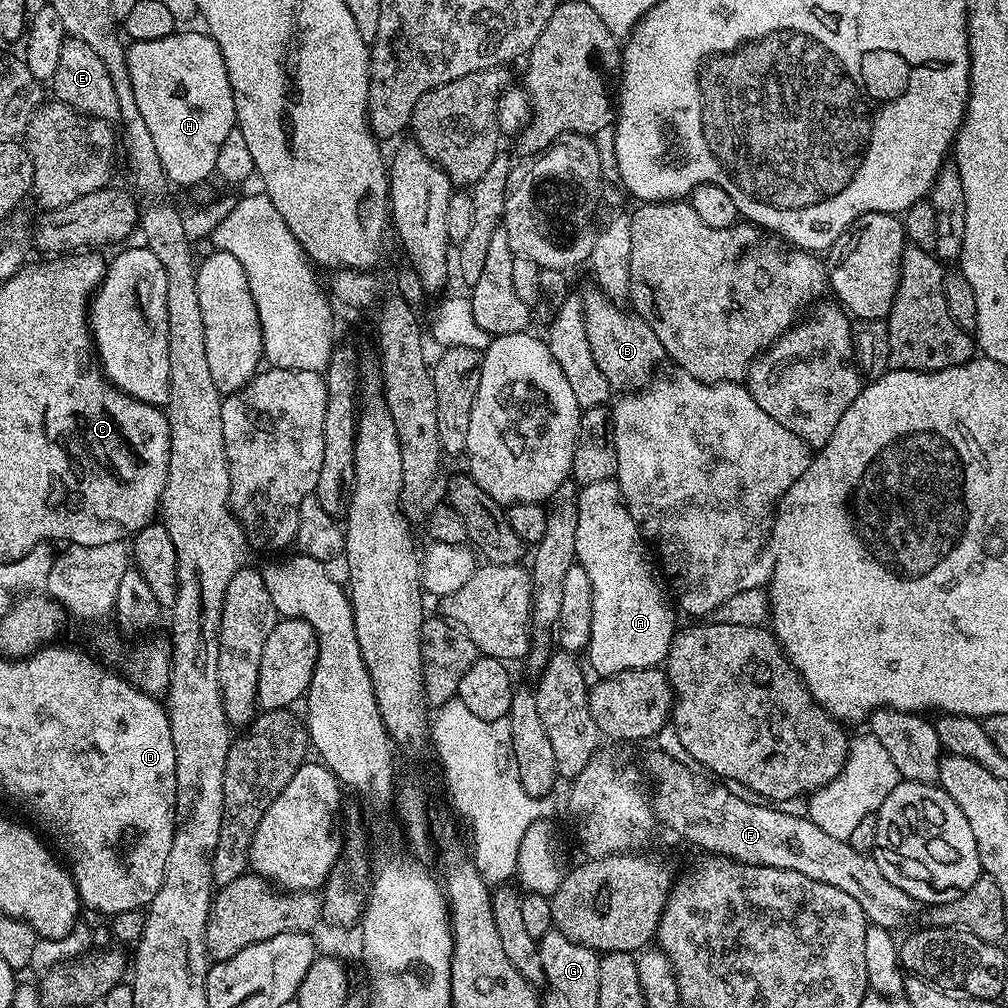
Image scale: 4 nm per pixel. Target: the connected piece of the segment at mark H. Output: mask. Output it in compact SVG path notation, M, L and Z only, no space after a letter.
M203 31L182 32L158 38L154 42L131 41L126 51L134 98L138 98L138 110L142 110L142 118L154 138L154 146L158 149L158 158L164 167L165 177L171 183L173 180L176 184L198 184L216 171L218 150L222 150L226 134L237 127L236 107L222 50L218 50L212 37Z

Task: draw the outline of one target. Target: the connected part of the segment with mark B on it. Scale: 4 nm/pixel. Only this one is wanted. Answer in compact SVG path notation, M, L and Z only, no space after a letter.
M589 288L589 292L582 296L584 321L586 338L590 341L590 354L594 354L598 370L606 374L606 382L617 393L627 394L645 387L657 375L656 367L665 363L662 342L658 342L654 330L650 330L650 326L641 316L627 307L617 306L599 288Z

